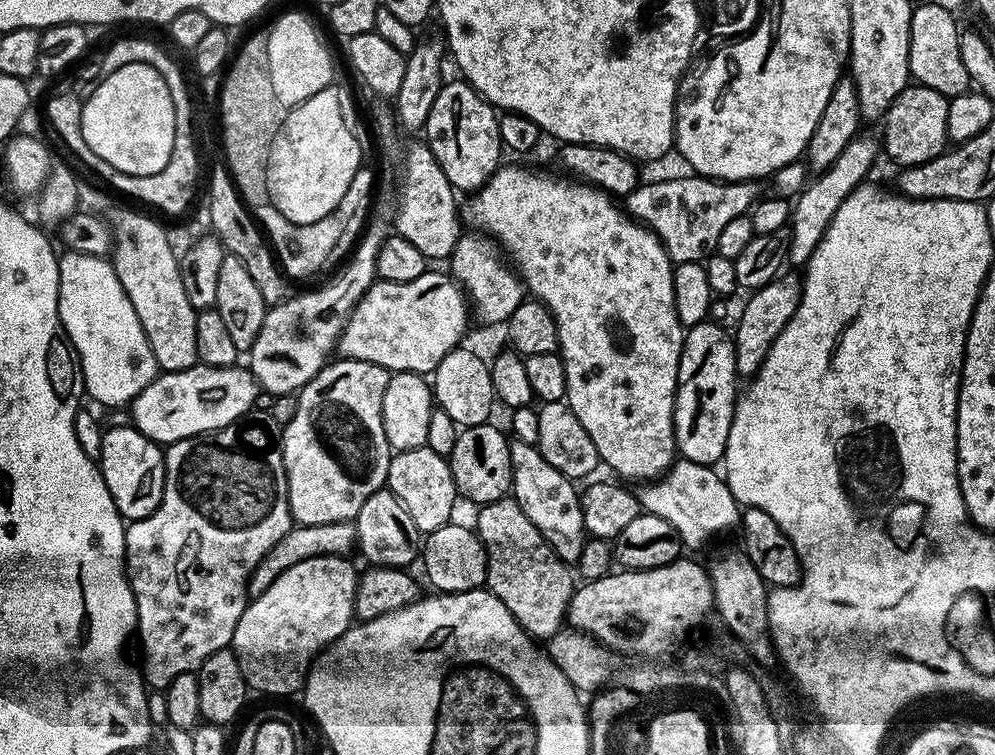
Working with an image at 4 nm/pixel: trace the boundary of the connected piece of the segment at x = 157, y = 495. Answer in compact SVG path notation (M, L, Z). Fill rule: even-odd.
M135 426L128 428L108 428L102 438L102 454L98 467L114 498L114 506L125 521L141 520L162 502L164 493L164 453L165 449L156 441L146 438Z

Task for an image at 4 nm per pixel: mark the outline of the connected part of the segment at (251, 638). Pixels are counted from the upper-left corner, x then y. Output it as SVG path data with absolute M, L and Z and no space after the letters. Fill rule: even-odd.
M343 556L306 558L298 562L298 566L290 566L286 574L274 578L266 594L249 599L243 614L238 618L238 626L234 630L230 647L240 663L244 683L251 691L253 688L254 691L265 692L268 696L288 696L291 692L299 693L317 657L343 632L347 632L352 627L356 614L354 598L358 568L355 568L350 561L351 559Z

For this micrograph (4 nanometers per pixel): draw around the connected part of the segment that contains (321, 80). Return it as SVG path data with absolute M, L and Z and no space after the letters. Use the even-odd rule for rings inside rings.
M284 12L276 21L272 28L267 29L268 53L270 54L270 83L274 86L274 94L278 102L287 110L297 108L306 98L314 98L318 90L329 87L332 80L332 56L328 53L328 48L324 45L322 37L316 33L316 28L300 12Z

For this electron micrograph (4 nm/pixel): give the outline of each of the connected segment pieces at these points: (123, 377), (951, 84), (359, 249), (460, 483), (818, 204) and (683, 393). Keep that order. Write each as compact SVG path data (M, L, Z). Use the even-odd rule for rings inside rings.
M65 251L59 261L58 314L64 335L79 359L84 375L84 391L100 404L131 405L135 396L158 375L158 369L150 342L142 330L142 322L138 322L134 306L130 306L130 298L126 298L126 290L122 290L122 282L118 282L118 274L112 268L111 259Z
M917 3L913 7L908 70L915 83L925 84L930 90L938 90L938 94L949 98L969 91L966 66L962 66L962 54L958 50L961 31L961 25L956 25L951 10L940 4Z
M371 228L359 237L354 251L343 265L345 268L333 280L326 281L321 288L312 288L297 296L296 293L289 295L281 304L273 304L265 311L262 330L258 330L258 338L254 338L252 351L246 356L247 367L263 391L265 388L272 392L273 397L299 393L324 369L337 351L340 336L352 317L352 311L377 279L376 259L385 233Z
M495 423L479 424L465 428L454 442L450 457L452 477L456 491L461 497L473 500L476 506L501 500L509 495L512 486L512 459L510 458L510 440L503 436L494 426Z
M857 135L850 141L827 171L817 175L795 199L790 216L792 240L788 258L791 265L800 264L799 266L802 266L808 262L824 237L825 230L833 220L838 206L869 177L867 174L877 156L879 158L882 146L877 137L875 139L872 136L864 135Z
M712 323L694 324L685 331L674 402L677 453L685 460L709 466L724 459L738 399L738 377L734 362L736 346L733 337L729 329L727 332Z

